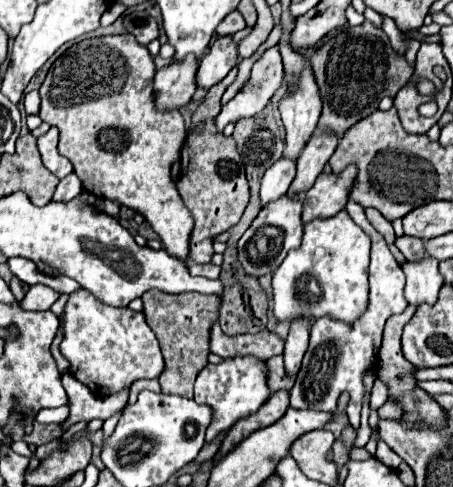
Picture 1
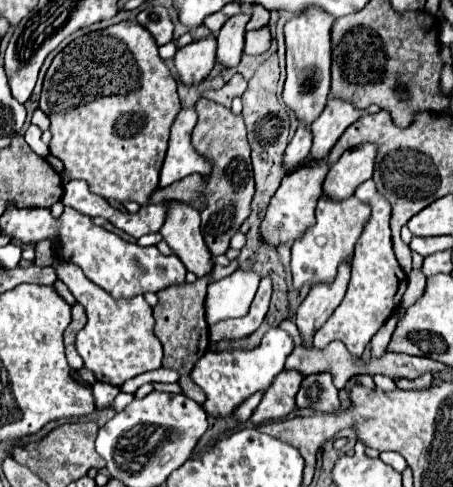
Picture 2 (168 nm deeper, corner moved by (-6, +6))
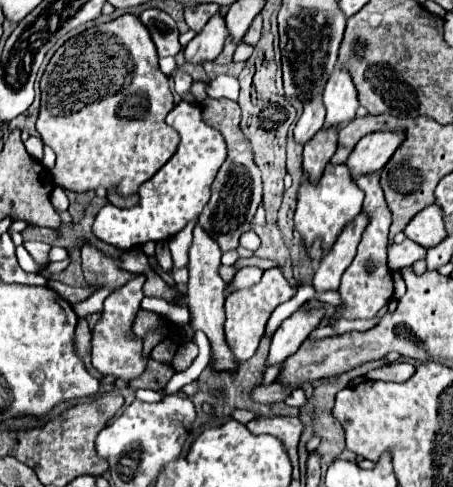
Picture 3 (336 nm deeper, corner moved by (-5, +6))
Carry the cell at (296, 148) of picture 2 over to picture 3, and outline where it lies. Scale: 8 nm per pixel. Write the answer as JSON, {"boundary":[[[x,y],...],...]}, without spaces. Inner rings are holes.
{"boundary":[[[313,98],[313,102],[305,102],[305,110],[293,130],[295,142],[307,144],[321,130],[323,120],[325,120],[325,106],[321,106],[321,98]]]}

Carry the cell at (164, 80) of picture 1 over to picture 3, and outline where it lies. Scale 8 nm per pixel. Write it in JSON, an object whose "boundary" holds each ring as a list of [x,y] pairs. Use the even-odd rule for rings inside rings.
{"boundary":[[[215,14],[205,28],[185,46],[185,60],[189,64],[203,64],[209,60],[215,60],[225,44],[227,28],[223,14]]]}

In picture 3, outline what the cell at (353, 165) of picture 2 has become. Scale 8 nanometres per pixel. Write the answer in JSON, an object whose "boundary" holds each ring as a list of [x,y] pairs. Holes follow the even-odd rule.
{"boundary":[[[373,132],[357,142],[353,152],[349,154],[345,166],[351,176],[357,178],[361,174],[379,172],[381,166],[393,156],[397,146],[403,140],[403,132]]]}

